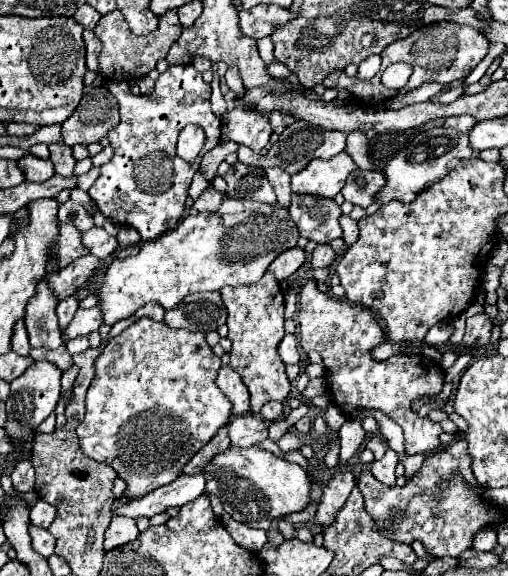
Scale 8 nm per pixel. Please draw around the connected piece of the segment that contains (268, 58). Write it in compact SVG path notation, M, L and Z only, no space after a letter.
M270 36L258 40L257 46L260 57L265 62L265 64L268 65L270 63L276 62L276 59L273 55L274 45Z

